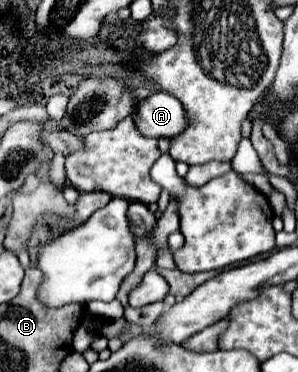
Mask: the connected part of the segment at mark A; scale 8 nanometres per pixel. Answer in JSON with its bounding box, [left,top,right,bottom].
[132,93,186,137]

